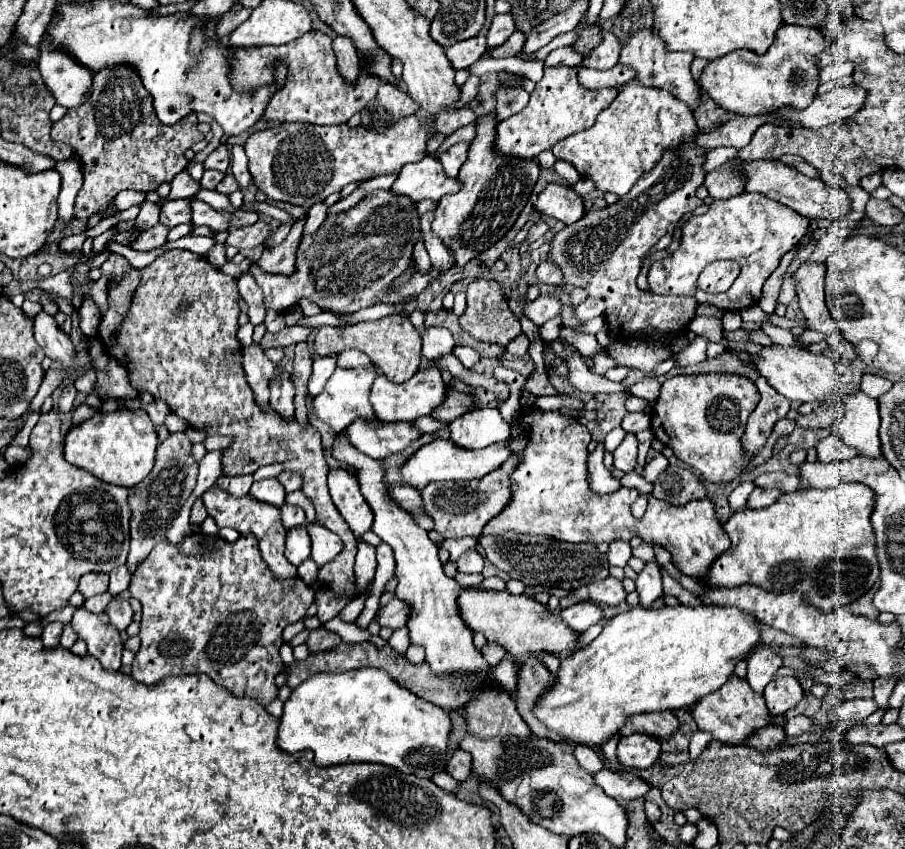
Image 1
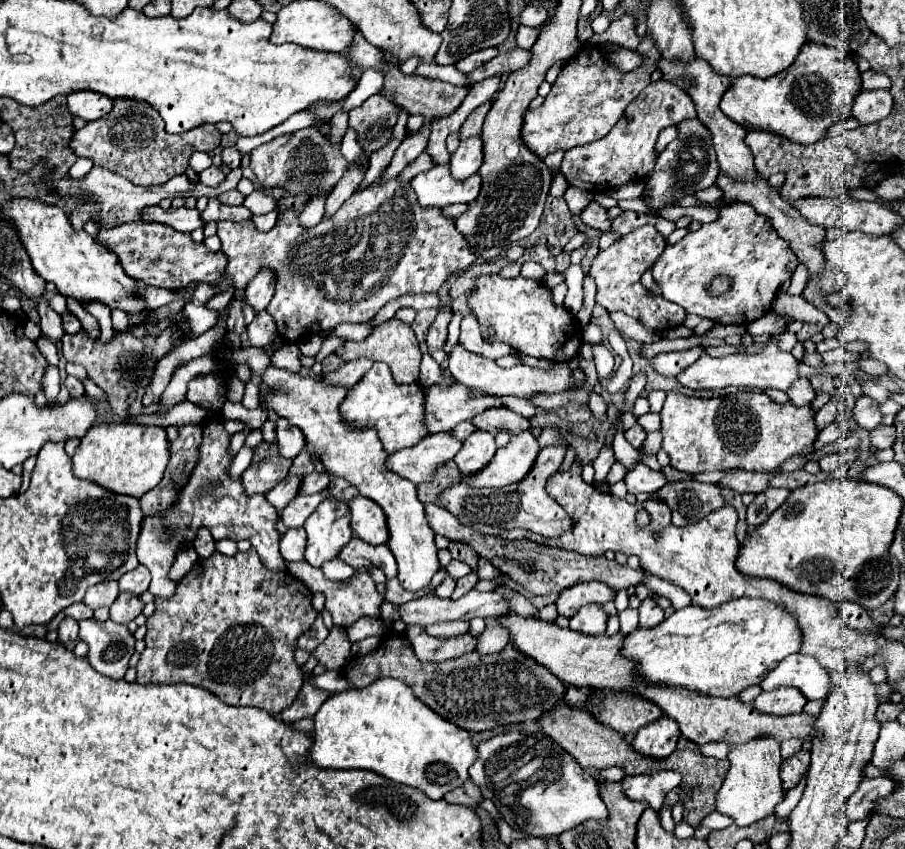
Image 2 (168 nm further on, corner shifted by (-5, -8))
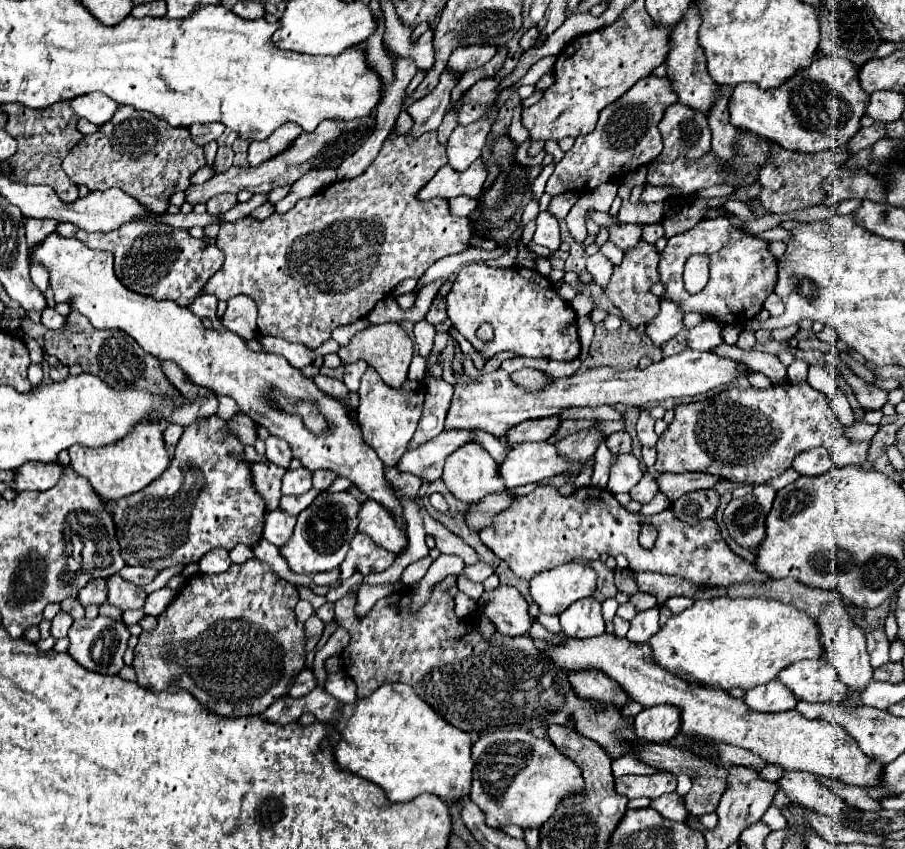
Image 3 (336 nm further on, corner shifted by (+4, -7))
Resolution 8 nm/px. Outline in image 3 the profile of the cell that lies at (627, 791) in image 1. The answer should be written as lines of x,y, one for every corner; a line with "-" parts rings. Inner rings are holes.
657,772
651,776
637,776
637,774
627,774
621,778
615,778
615,790
619,796
627,798
659,798
667,792
675,792
677,788
677,778
669,772

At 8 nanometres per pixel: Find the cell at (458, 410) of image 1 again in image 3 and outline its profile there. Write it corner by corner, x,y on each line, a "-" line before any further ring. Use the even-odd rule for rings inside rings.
541,418
541,420
525,420
519,426
507,430
507,442
541,442
547,440
559,426
559,418

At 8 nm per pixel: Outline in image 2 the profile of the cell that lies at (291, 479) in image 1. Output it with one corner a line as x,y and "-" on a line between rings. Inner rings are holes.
314,471
314,473
310,473
310,475
304,477
304,483
302,483
300,493
302,495
314,495
314,493
324,491
328,485
330,485
330,475
326,471
324,473

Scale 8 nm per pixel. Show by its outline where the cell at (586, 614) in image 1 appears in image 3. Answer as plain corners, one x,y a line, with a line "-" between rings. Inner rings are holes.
593,596
573,602
559,618
565,636
589,638
605,632
605,622
601,618
601,602
597,602

